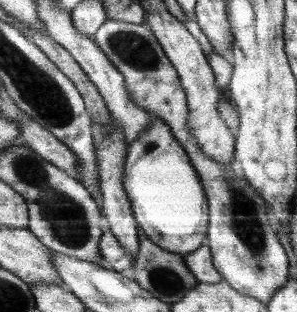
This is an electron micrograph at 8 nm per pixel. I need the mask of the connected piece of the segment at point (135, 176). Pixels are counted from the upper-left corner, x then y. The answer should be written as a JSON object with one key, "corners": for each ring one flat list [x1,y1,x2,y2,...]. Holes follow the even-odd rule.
{"corners":[[153,117,153,124,144,136,130,144,125,166,126,192,129,193,130,200,133,200,134,217,137,218,143,235,166,252,185,255,196,251,202,244,204,236,196,234,206,232,208,204,197,170,192,168,185,150,172,135,168,125,160,122,160,118],[182,194,184,198,178,198]]}

